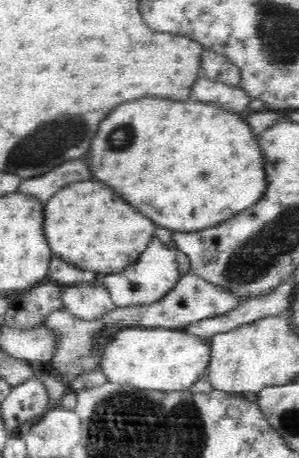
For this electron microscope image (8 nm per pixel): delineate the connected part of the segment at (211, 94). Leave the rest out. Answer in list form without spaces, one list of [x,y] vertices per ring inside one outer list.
[[[205,76],[195,81],[189,98],[193,101],[217,103],[236,113],[243,112],[253,102],[251,95],[239,84],[222,83]]]

